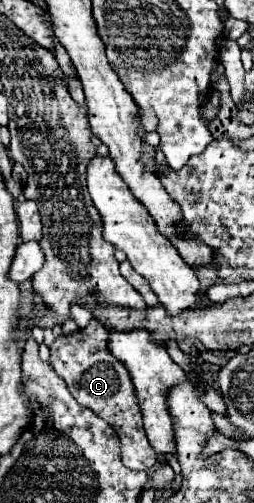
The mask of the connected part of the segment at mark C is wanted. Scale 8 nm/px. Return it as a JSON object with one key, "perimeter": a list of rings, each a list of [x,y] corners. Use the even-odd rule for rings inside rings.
{"perimeter":[[[91,319],[91,323],[85,329],[79,329],[71,335],[59,335],[55,337],[49,355],[49,363],[65,379],[71,395],[81,403],[83,407],[91,409],[95,415],[105,419],[115,433],[119,435],[121,441],[121,461],[129,469],[139,469],[147,471],[157,463],[157,453],[149,445],[149,439],[143,429],[141,421],[141,409],[135,399],[135,389],[131,383],[131,377],[125,369],[125,365],[115,359],[109,349],[107,349],[107,335],[105,327],[97,321]]]}

